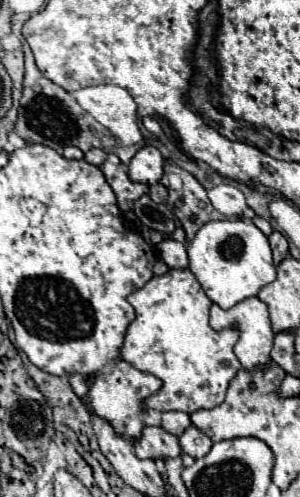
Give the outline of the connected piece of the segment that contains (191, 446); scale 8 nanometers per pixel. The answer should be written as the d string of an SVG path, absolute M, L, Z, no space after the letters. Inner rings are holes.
M190 426L180 436L180 446L182 446L182 452L190 454L192 458L202 458L202 456L206 456L210 452L212 440L202 430L198 430L196 426Z

